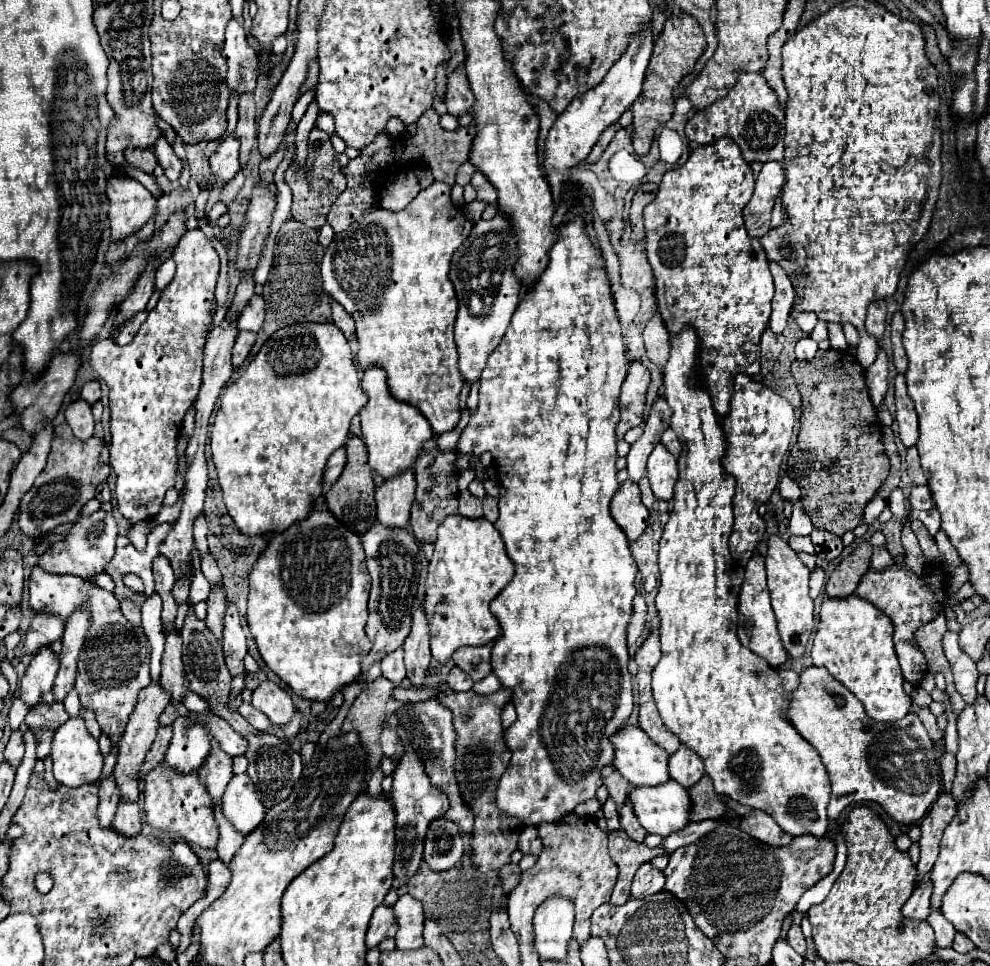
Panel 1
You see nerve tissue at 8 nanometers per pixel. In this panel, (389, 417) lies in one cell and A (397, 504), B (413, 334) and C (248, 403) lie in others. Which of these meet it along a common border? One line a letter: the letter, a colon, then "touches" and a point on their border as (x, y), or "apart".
A: touches (398, 472)
B: touches (401, 399)
C: touches (364, 393)

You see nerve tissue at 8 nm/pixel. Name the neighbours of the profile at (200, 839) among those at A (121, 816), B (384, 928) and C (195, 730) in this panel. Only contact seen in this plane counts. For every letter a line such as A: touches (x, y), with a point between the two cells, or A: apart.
A: touches (143, 811)
B: apart
C: touches (177, 769)

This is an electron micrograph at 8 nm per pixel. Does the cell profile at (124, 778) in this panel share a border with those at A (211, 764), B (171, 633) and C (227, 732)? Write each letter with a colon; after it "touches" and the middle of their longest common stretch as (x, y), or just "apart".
A: apart
B: touches (166, 690)
C: apart

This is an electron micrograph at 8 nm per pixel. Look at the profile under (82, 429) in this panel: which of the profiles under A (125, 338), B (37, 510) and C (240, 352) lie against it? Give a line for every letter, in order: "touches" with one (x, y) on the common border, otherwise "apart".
A: apart
B: touches (75, 435)
C: apart

